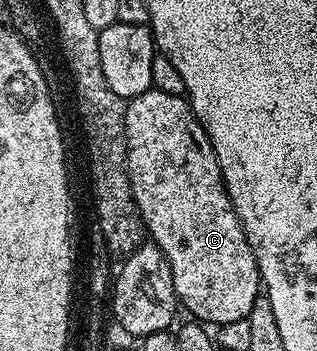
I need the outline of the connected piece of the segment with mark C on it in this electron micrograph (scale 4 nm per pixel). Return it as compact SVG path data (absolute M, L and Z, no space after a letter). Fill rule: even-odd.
M151 87L143 94L133 97L125 105L125 141L127 142L127 162L129 163L129 181L131 182L131 190L133 197L137 203L137 209L141 215L141 221L145 223L145 230L148 239L159 246L159 250L163 250L163 254L167 258L167 262L171 266L171 274L173 275L173 285L175 286L175 294L177 295L180 307L190 312L192 319L197 322L204 322L206 325L220 326L227 322L239 322L240 320L248 320L251 314L251 306L255 306L257 297L262 291L261 271L257 268L257 259L249 245L249 239L245 236L245 231L241 225L241 220L235 214L231 198L225 189L225 183L221 177L219 170L219 162L215 158L215 150L211 146L211 142L205 139L205 131L197 116L193 113L193 108L185 96L176 96L175 94L163 94L163 90Z

